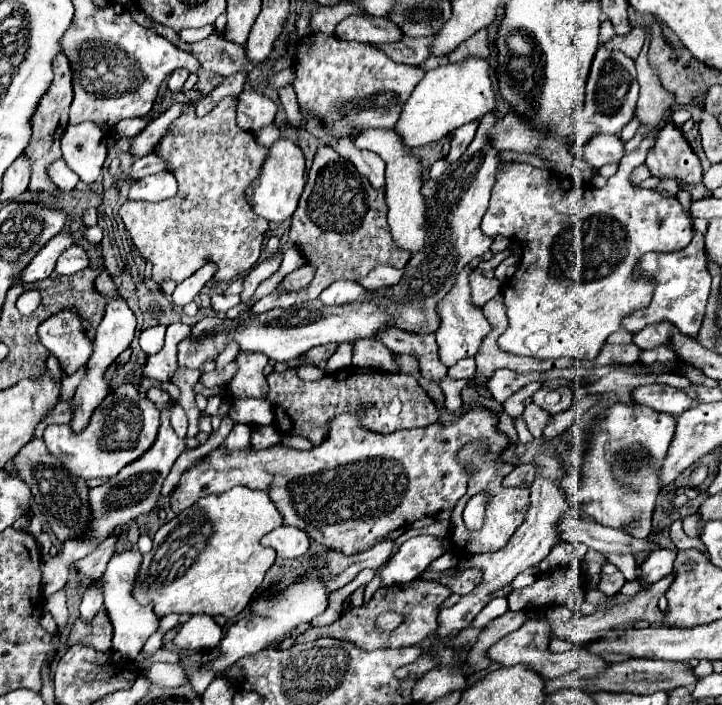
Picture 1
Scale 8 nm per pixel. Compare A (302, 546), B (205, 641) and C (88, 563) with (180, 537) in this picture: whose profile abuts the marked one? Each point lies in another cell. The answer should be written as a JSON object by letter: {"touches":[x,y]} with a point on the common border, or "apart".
{"A":{"touches":[269,546]},"B":{"touches":[203,613]},"C":"apart"}

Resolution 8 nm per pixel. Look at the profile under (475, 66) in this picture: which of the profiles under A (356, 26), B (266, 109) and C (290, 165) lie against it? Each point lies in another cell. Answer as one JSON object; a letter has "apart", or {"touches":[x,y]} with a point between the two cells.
{"A":"apart","B":"apart","C":"apart"}

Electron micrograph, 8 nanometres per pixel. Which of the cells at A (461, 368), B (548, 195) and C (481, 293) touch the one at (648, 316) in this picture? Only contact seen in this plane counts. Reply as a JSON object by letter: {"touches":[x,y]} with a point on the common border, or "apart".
{"A":"apart","B":{"touches":[651,276]},"C":"apart"}

